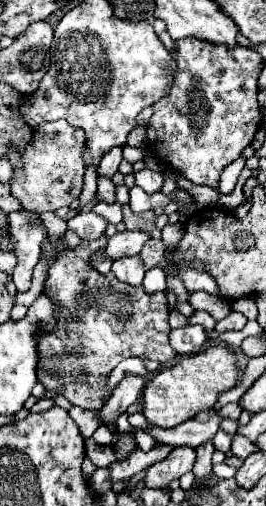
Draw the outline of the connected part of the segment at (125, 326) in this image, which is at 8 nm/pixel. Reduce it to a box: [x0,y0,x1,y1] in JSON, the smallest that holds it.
[37,234,177,409]

